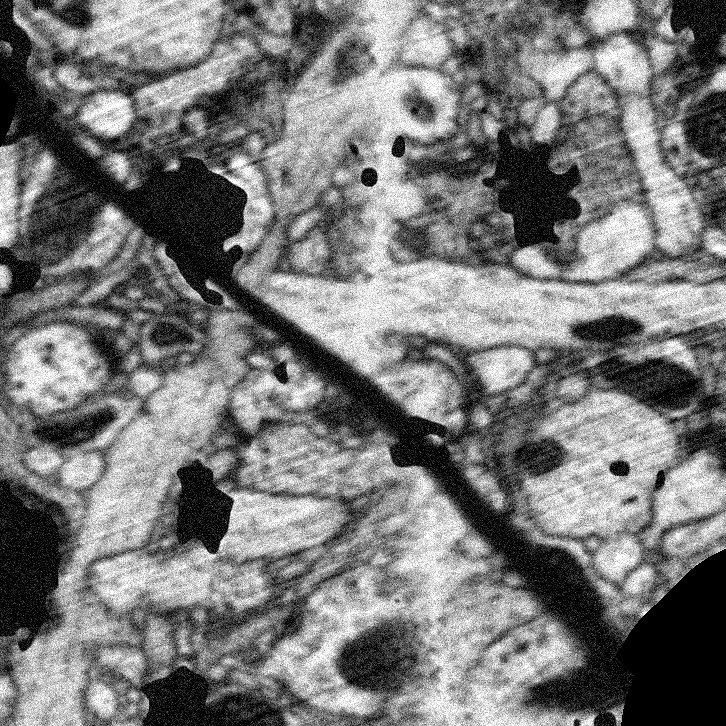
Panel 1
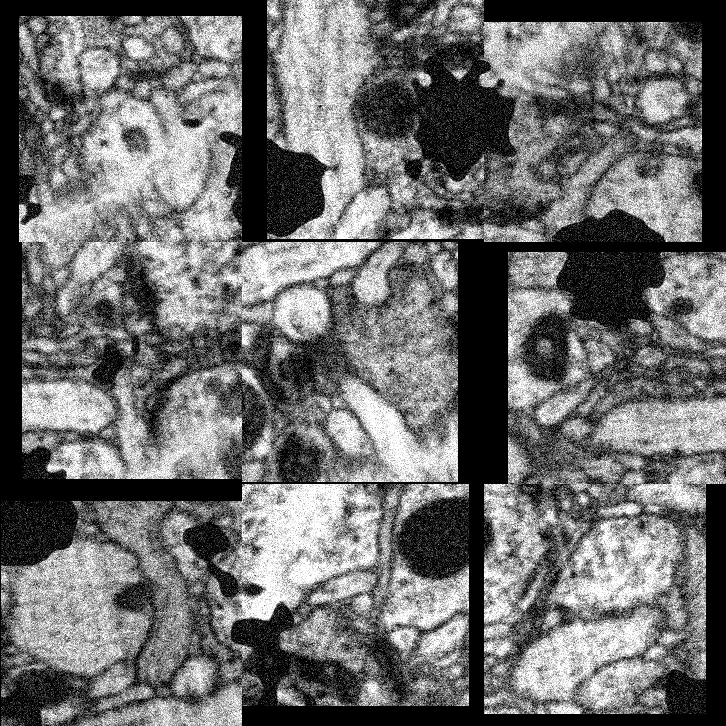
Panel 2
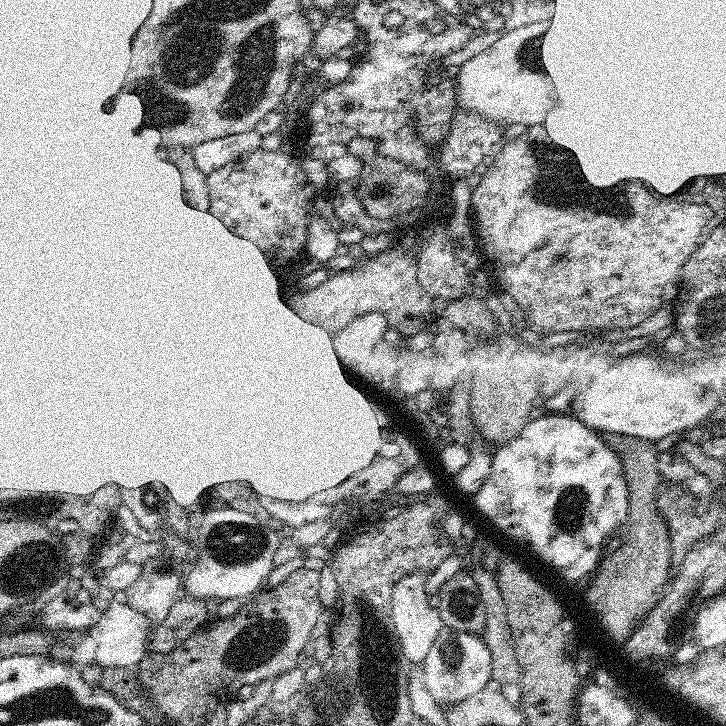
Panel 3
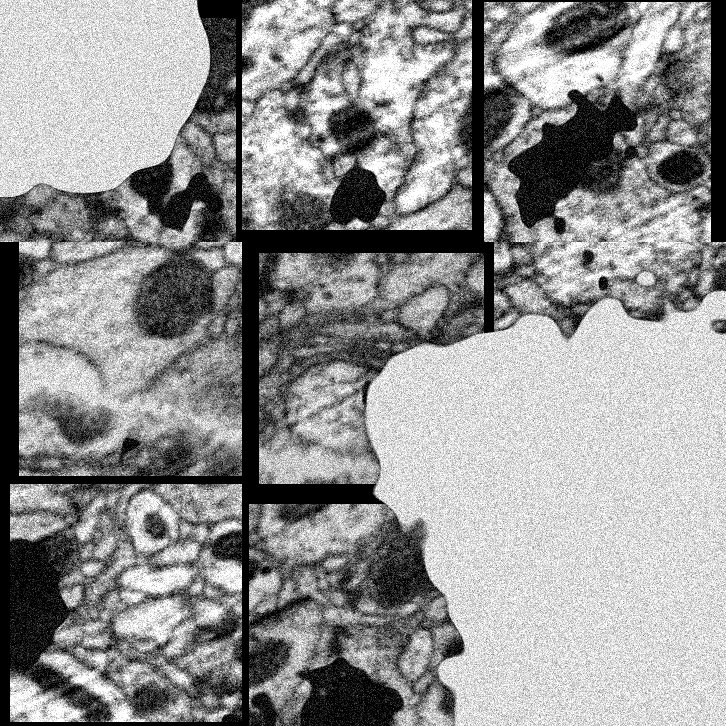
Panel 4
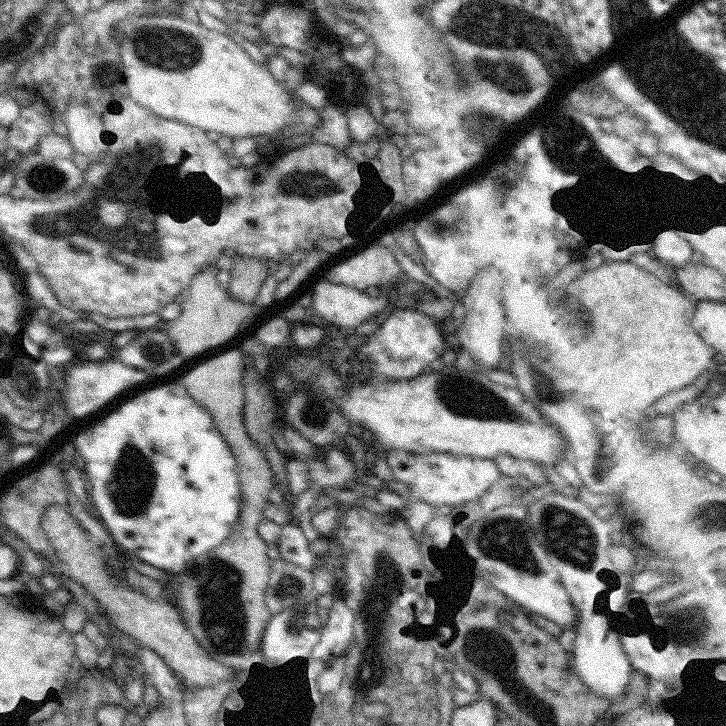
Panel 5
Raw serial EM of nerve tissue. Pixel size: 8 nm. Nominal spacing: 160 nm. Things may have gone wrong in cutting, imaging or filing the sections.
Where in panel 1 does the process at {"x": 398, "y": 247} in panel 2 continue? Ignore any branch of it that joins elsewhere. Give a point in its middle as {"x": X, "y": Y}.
{"x": 605, "y": 248}

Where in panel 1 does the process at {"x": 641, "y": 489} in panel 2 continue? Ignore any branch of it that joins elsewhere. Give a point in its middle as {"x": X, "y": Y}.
{"x": 129, "y": 662}

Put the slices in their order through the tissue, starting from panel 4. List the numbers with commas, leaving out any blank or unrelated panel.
4, 3, 5, 1, 2

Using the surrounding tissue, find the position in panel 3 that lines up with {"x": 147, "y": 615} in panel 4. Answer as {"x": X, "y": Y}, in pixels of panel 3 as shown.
{"x": 152, "y": 608}

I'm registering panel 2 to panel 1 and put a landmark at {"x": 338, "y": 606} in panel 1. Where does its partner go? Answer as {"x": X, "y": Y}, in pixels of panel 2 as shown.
{"x": 525, "y": 570}

